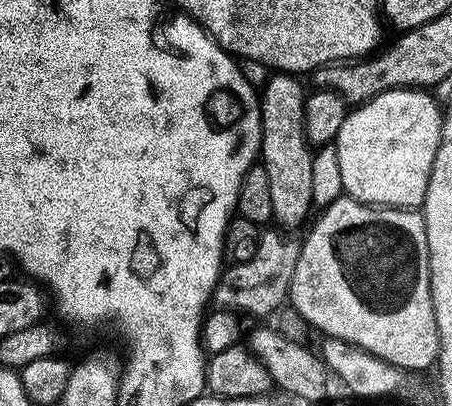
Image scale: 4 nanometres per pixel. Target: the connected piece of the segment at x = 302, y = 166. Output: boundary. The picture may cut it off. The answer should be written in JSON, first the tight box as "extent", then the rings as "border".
{"extent":[260,73,314,218],"border":[[[274,73],[263,87],[261,115],[263,116],[263,140],[261,141],[260,165],[267,168],[271,176],[271,200],[277,214],[290,214],[297,218],[301,214],[301,198],[292,194],[293,185],[301,182],[301,190],[311,188],[314,147],[305,127],[305,100],[307,90],[301,87],[302,79],[292,74]]]}

